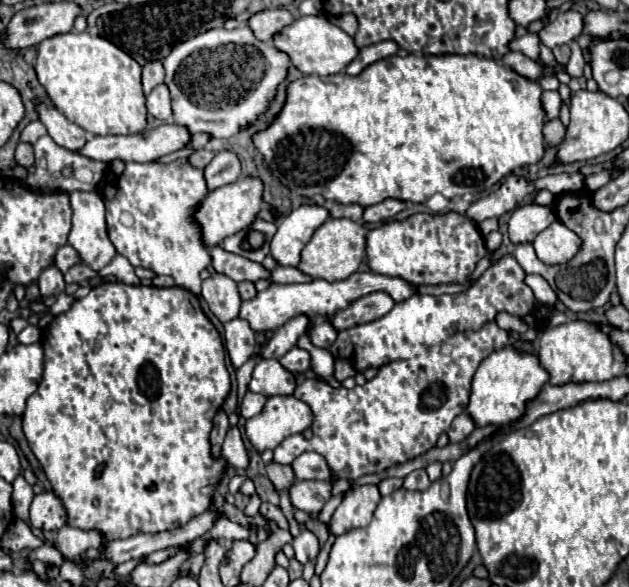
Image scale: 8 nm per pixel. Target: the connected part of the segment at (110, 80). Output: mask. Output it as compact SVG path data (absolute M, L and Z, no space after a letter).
M66 32L40 42L36 52L38 82L70 122L96 136L134 134L146 128L140 66L118 46L88 32Z

